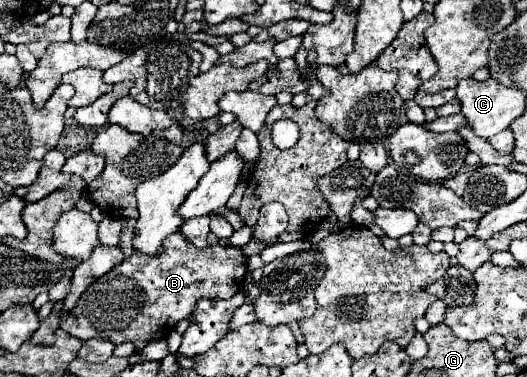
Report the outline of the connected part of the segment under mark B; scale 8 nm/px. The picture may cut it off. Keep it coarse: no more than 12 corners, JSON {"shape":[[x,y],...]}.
{"shape":[[181,232],[93,282],[61,328],[167,338],[199,298],[231,298],[247,256]]}

